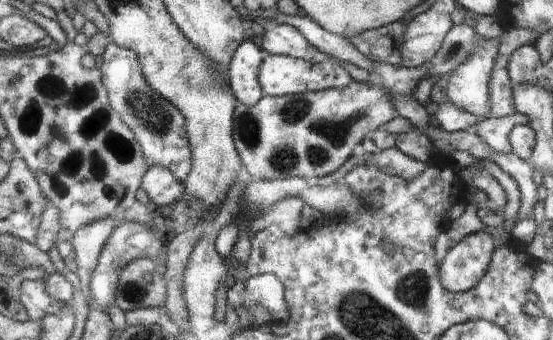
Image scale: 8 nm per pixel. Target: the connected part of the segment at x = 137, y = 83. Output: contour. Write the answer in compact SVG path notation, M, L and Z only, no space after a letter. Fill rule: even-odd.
M111 41L102 57L102 84L108 92L109 104L140 144L145 165L168 168L179 182L184 183L192 170L184 116L170 100L160 97L150 88L142 75L136 54L130 49L118 47Z

